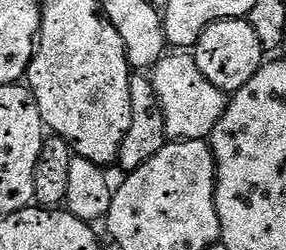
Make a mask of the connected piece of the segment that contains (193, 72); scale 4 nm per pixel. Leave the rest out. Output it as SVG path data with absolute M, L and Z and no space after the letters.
M193 54L163 55L162 60L149 72L148 78L156 89L156 97L160 101L167 140L209 140L211 133L216 129L216 121L224 117L228 95L227 92L216 89L216 85L212 85L212 81L208 81L204 73L200 73L200 65L196 65Z

